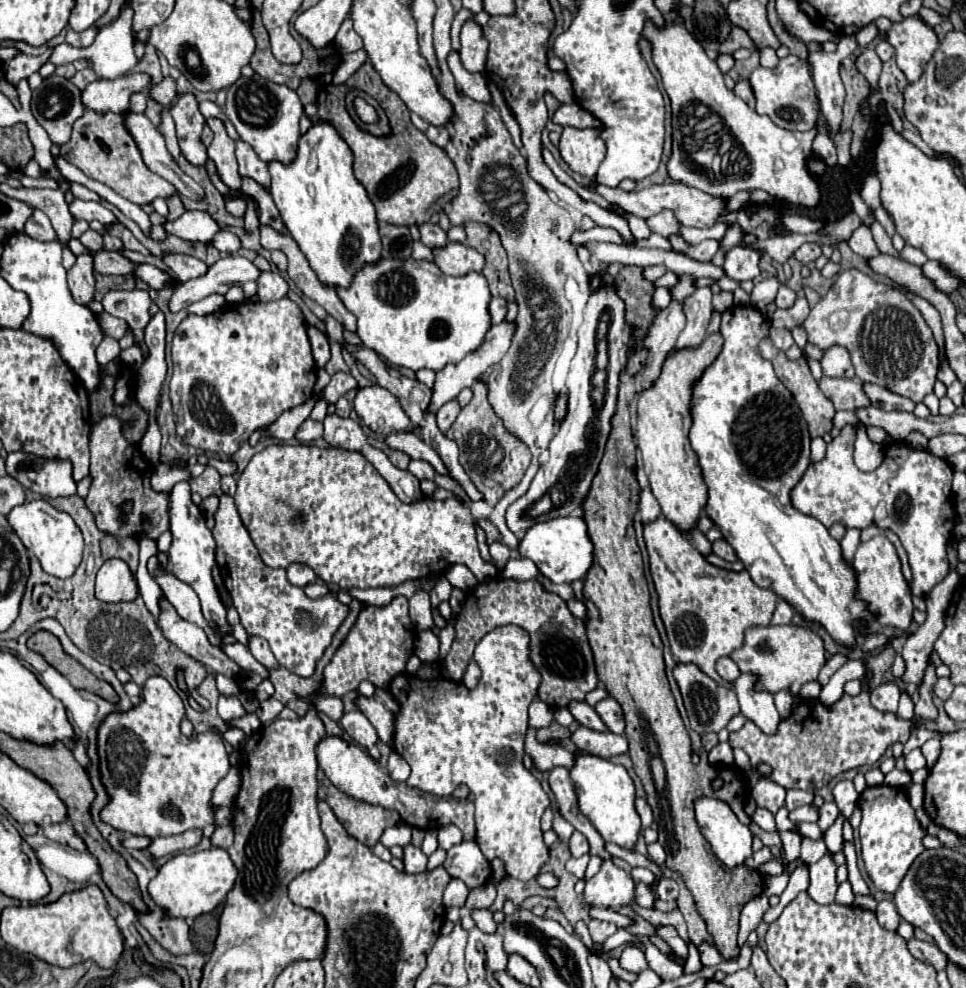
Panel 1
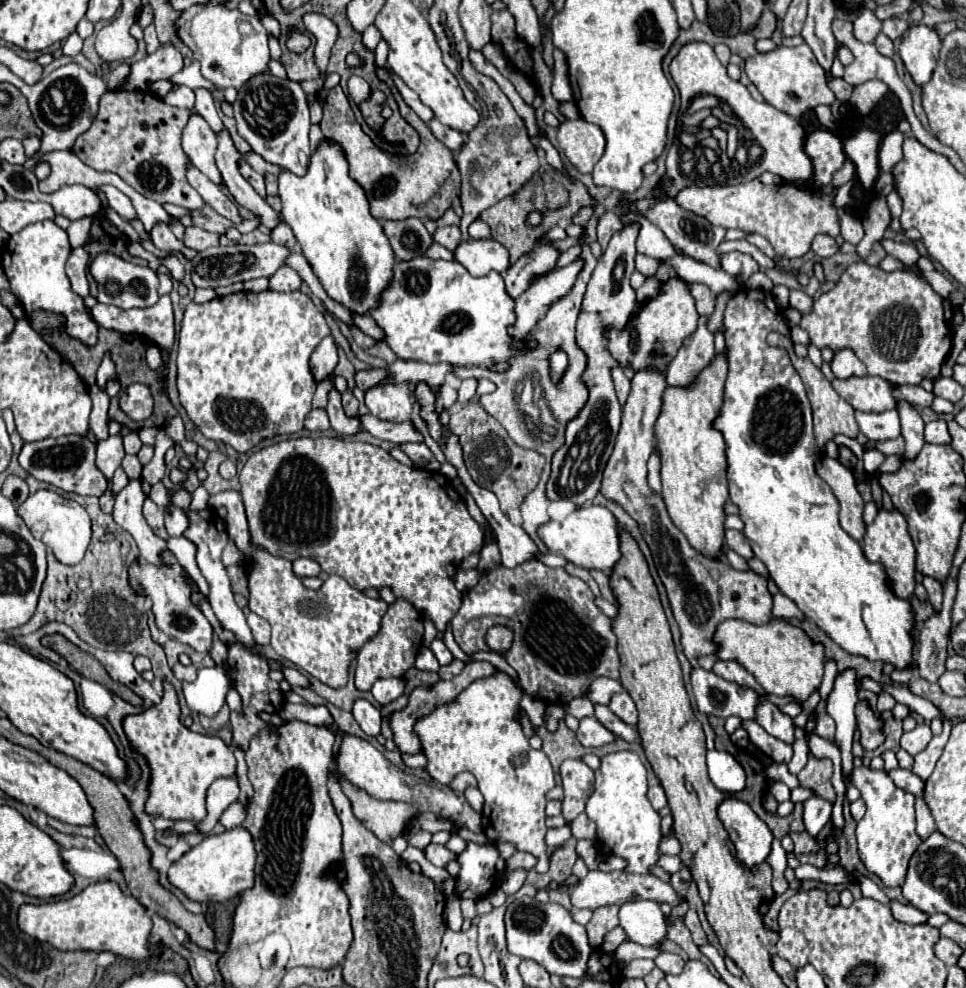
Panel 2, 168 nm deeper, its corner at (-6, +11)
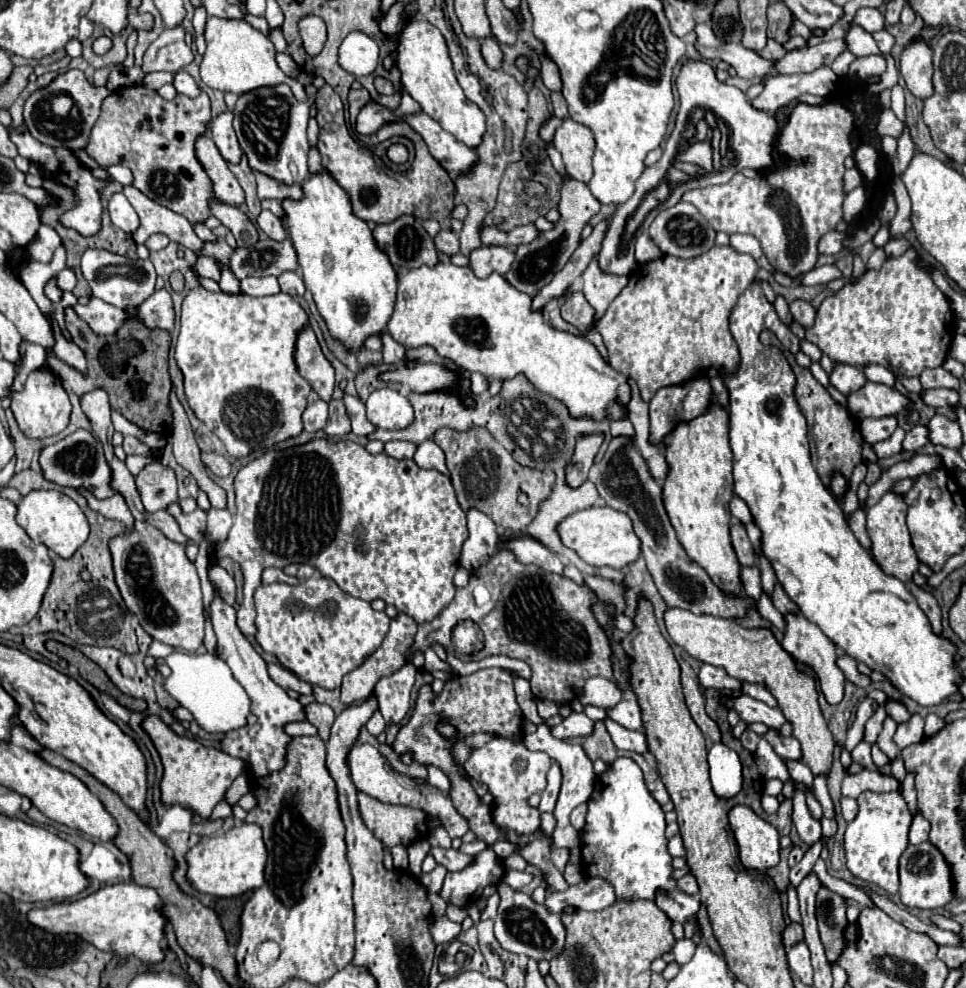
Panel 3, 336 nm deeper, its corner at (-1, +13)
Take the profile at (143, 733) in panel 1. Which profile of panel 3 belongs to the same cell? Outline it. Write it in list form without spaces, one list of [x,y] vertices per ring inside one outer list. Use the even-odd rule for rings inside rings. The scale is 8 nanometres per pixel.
[[[147,715],[141,723],[145,733],[151,737],[161,763],[163,763],[163,779],[161,779],[161,803],[163,805],[181,805],[201,819],[211,815],[211,809],[223,799],[223,793],[231,787],[231,783],[245,771],[245,763],[237,757],[227,755],[221,749],[205,747],[195,739],[177,735],[161,717]]]

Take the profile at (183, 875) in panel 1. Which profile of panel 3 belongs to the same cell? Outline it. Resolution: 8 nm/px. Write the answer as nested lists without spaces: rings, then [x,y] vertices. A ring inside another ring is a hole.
[[[237,823],[225,835],[209,837],[205,843],[197,843],[185,855],[187,861],[187,881],[199,893],[213,897],[235,897],[253,891],[263,885],[263,871],[267,861],[267,849],[263,845],[261,827],[249,823]]]

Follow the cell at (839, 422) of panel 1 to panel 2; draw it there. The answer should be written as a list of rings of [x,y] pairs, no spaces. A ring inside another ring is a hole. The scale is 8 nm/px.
[[[884,411],[884,413],[856,413],[856,421],[860,427],[860,433],[864,433],[870,441],[886,441],[896,439],[900,435],[900,419],[898,411]]]

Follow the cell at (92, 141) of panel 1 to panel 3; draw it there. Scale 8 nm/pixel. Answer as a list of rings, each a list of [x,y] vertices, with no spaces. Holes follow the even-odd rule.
[[[133,85],[113,91],[105,97],[101,105],[101,115],[91,129],[91,137],[85,145],[89,157],[93,157],[101,167],[123,165],[129,167],[133,173],[133,187],[137,187],[143,195],[151,197],[155,203],[169,207],[171,211],[187,217],[191,223],[203,223],[209,211],[209,199],[213,199],[211,181],[195,157],[195,139],[205,133],[207,123],[211,121],[209,97],[201,91],[197,99],[189,99],[185,95],[177,95],[173,101],[165,101],[157,91],[145,85]]]

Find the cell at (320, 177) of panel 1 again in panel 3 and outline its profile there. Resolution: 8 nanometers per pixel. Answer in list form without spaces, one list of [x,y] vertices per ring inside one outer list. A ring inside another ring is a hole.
[[[323,169],[317,175],[309,175],[309,179],[303,181],[301,189],[303,189],[303,197],[299,201],[295,199],[281,201],[283,211],[285,211],[285,217],[281,221],[283,221],[285,231],[289,233],[289,239],[295,245],[301,277],[305,281],[305,287],[313,293],[313,299],[321,317],[327,321],[331,335],[353,351],[361,347],[369,335],[379,335],[385,329],[385,323],[389,321],[393,313],[393,305],[395,305],[397,273],[391,261],[387,261],[387,255],[383,253],[383,249],[375,245],[375,237],[369,225],[363,219],[355,217],[347,191],[331,177],[331,173]]]

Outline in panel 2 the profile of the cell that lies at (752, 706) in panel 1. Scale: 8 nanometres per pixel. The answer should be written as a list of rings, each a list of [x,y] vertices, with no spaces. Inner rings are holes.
[[[764,697],[760,699],[760,715],[756,717],[758,725],[762,725],[766,729],[766,733],[770,733],[772,737],[792,745],[794,743],[794,723],[788,715],[780,713],[778,707],[770,701],[766,701]]]

